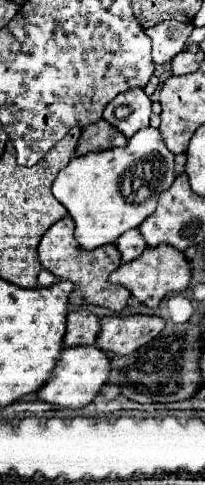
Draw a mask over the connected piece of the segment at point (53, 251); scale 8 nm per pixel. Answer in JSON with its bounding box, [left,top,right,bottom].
[37,217,129,311]

